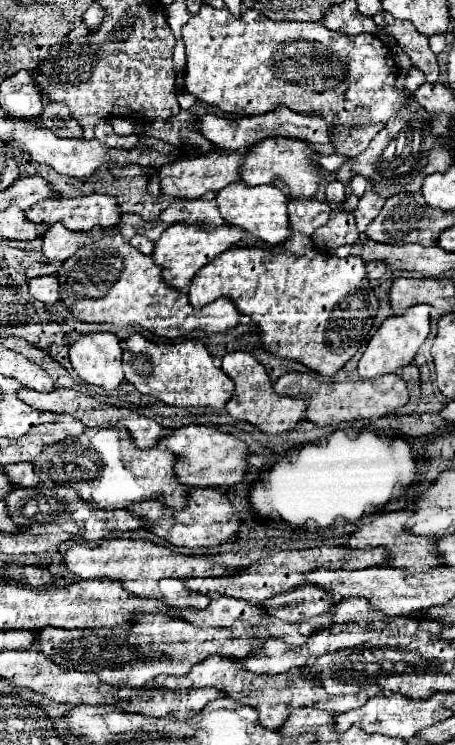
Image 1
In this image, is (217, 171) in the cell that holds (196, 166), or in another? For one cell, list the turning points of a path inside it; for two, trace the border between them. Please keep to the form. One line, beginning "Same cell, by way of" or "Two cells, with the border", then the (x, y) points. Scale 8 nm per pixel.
Same cell, by way of (208, 162)

